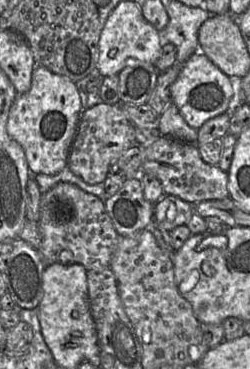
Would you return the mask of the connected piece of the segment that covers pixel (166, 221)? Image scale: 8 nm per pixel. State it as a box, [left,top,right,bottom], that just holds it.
[153,195,194,231]

